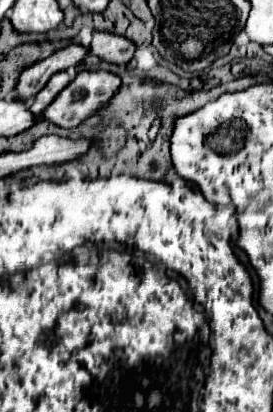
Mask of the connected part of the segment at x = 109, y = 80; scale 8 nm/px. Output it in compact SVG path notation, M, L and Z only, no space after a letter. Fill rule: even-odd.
M85 70L75 76L75 80L45 108L43 116L45 120L61 126L61 128L77 128L83 120L87 120L91 114L95 114L101 108L107 108L111 98L119 92L121 78L117 74L111 74L107 70Z

